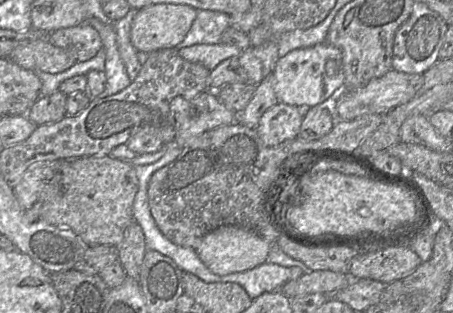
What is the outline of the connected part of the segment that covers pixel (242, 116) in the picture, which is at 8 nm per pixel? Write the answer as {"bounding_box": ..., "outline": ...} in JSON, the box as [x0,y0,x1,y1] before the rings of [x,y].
{"bounding_box":[236,76,278,128],"outline":[[[270,76],[255,86],[252,98],[245,109],[237,115],[236,122],[248,128],[255,128],[263,113],[278,102]]]}

